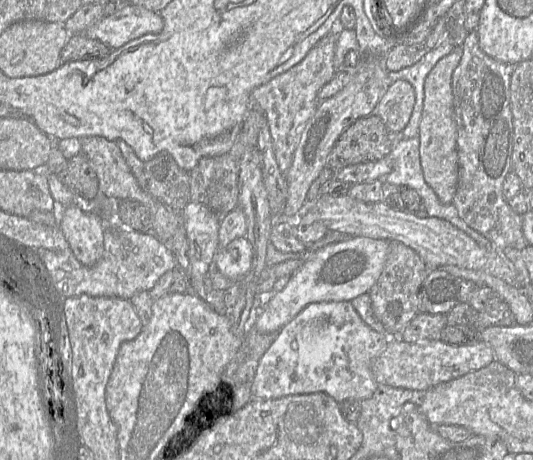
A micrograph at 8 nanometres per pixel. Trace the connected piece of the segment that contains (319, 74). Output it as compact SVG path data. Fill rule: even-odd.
M329 33L321 38L298 64L257 87L251 93L253 105L261 109L266 117L275 158L283 174L292 164L302 131L318 108L320 89L335 75L335 48L336 35Z

